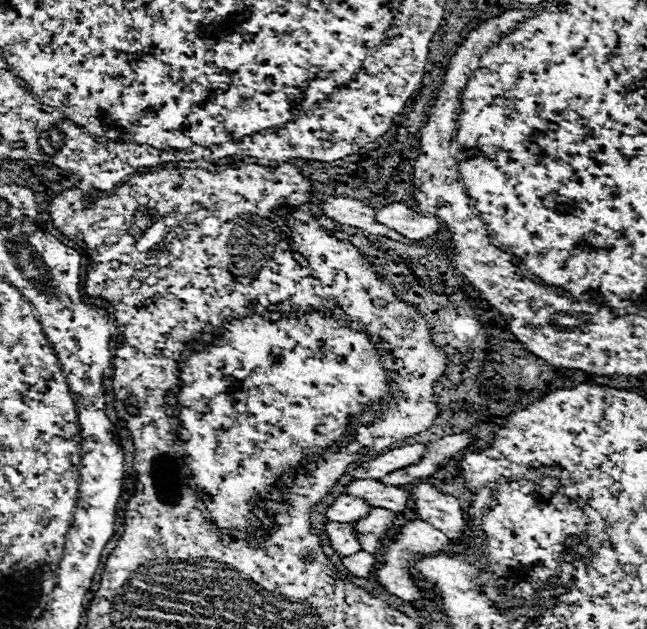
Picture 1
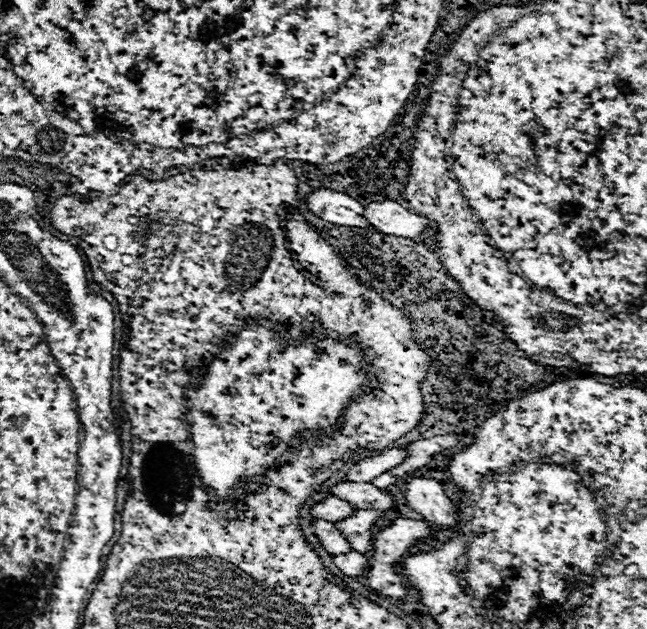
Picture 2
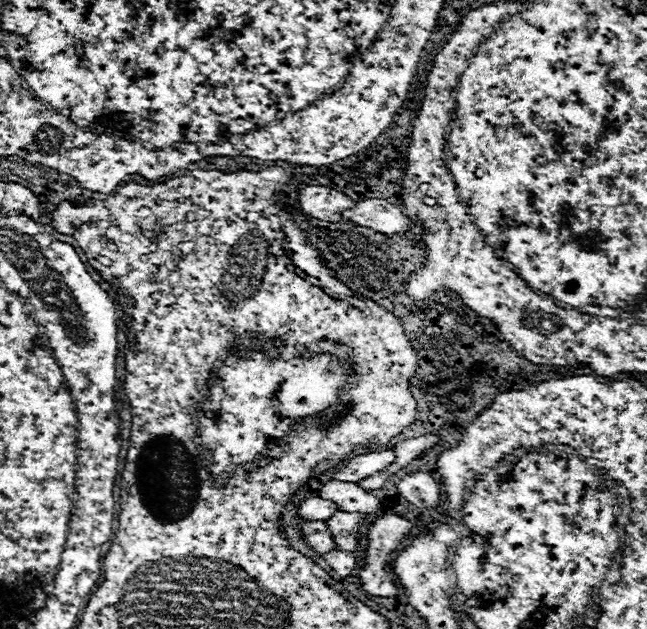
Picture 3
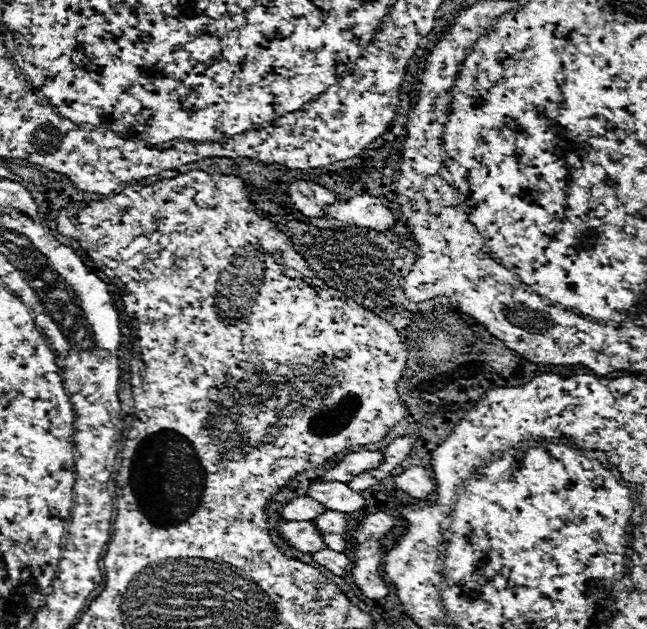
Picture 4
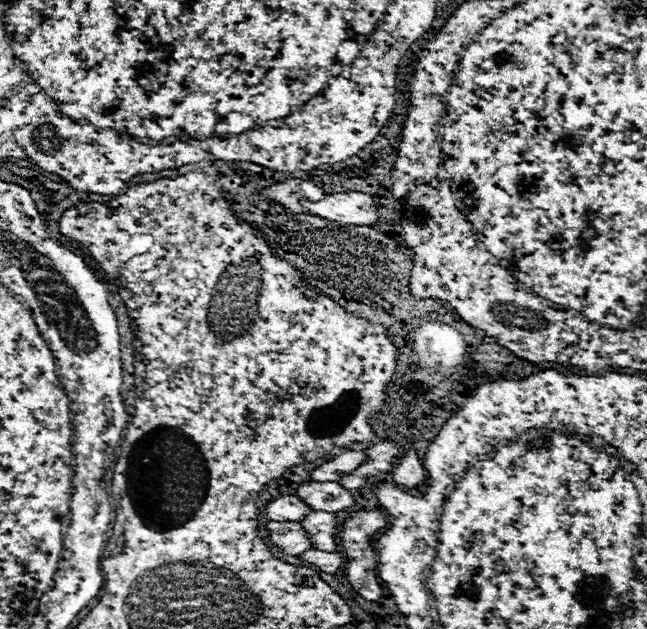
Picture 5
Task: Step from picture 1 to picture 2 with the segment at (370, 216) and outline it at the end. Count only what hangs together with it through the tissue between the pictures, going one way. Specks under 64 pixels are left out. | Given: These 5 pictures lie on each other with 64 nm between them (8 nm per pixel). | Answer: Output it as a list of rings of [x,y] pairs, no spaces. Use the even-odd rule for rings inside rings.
[[[318,188],[306,196],[306,206],[314,216],[318,216],[326,222],[332,222],[338,226],[370,228],[366,224],[366,220],[362,220],[362,216],[358,216],[358,212],[362,212],[362,204],[358,200],[350,198],[348,194],[334,192],[328,188]]]

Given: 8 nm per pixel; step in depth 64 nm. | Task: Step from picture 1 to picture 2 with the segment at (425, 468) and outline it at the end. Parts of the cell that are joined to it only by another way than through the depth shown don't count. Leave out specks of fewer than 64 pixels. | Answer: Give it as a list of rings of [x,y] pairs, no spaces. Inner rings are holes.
[[[444,434],[444,436],[434,436],[434,438],[424,438],[424,440],[416,440],[416,442],[410,442],[406,444],[406,458],[404,462],[398,464],[398,468],[392,468],[390,472],[374,478],[370,484],[374,484],[376,488],[388,488],[390,484],[398,482],[400,478],[404,480],[412,470],[418,470],[418,468],[424,468],[430,458],[446,448],[452,448],[458,444],[458,438],[452,436],[452,434]]]

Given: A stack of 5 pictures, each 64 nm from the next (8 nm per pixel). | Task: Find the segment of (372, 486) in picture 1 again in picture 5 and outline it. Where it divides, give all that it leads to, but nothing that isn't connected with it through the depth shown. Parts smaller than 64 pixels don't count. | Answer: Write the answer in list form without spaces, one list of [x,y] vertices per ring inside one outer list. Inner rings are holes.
[[[306,482],[296,490],[296,496],[312,510],[340,512],[354,506],[352,494],[338,482]]]

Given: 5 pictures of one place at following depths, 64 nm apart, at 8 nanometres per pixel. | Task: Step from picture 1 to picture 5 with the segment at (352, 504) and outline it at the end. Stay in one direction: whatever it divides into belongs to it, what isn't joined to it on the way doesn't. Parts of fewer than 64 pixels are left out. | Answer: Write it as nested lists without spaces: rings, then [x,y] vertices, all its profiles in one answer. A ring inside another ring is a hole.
[[[278,496],[266,506],[266,520],[276,522],[298,522],[308,514],[310,508],[306,508],[306,504],[302,504],[296,496]]]

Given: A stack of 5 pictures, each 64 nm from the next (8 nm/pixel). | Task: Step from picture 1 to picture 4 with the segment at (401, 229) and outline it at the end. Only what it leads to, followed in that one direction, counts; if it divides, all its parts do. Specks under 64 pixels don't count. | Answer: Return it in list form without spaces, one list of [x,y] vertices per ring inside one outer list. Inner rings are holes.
[[[358,194],[348,200],[334,202],[326,206],[328,218],[348,222],[360,228],[374,228],[378,232],[386,232],[392,228],[398,220],[392,210],[388,210],[380,198],[370,194]]]

